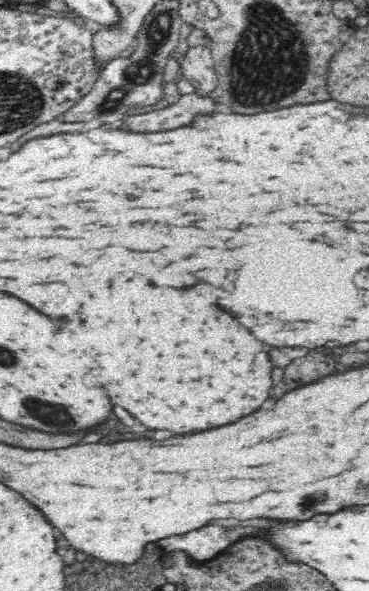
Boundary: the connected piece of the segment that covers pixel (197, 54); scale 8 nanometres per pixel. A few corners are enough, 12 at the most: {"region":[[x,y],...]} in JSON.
{"region":[[204,44],[180,60],[179,74],[207,97],[218,84]]}

